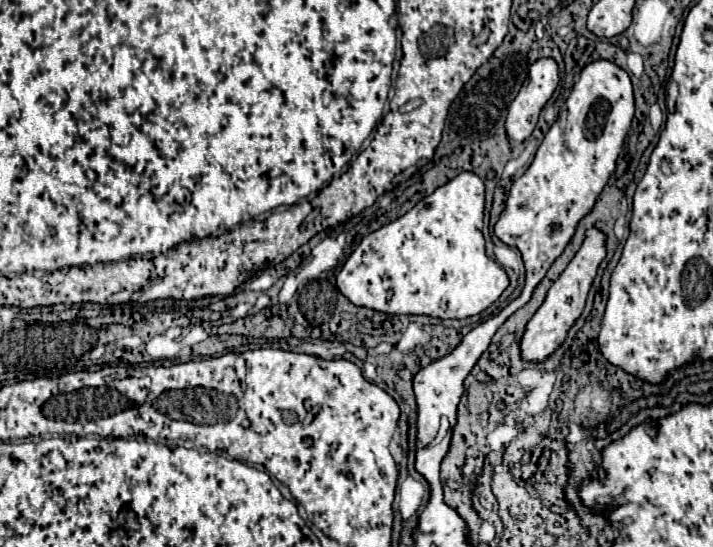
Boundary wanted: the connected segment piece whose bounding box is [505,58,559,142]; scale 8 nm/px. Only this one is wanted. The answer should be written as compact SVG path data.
M539 58L537 62L533 62L533 66L529 66L529 82L519 90L507 112L505 130L509 140L523 142L531 136L541 108L553 96L557 84L559 68L553 58Z

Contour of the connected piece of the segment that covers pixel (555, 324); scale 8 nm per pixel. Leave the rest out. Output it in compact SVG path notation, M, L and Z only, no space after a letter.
M593 228L587 232L583 246L575 254L575 258L569 262L565 272L559 276L559 280L547 292L545 302L539 306L535 316L529 320L525 336L521 340L521 356L525 360L539 362L539 360L547 358L549 354L553 354L553 350L563 344L569 326L581 316L581 312L585 308L585 298L589 294L589 286L591 286L603 258L605 258L605 234L601 230Z

